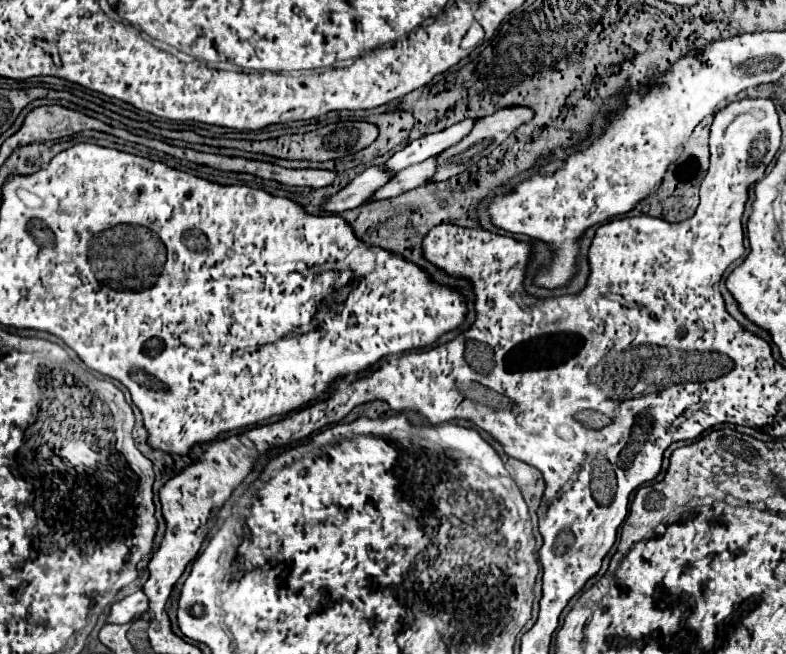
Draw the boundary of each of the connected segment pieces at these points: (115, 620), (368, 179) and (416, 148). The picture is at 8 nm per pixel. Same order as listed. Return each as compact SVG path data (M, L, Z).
M138 590L132 596L126 596L126 598L112 604L110 614L106 618L106 624L126 624L134 616L138 616L146 610L148 610L148 598L144 596L142 590Z
M370 166L362 174L358 174L354 180L350 180L342 190L338 190L334 196L330 196L322 204L322 212L328 214L340 214L344 210L352 210L364 200L368 200L380 186L384 186L392 176L382 166Z
M462 120L460 124L454 124L442 132L428 134L428 136L422 136L422 138L410 142L406 148L402 148L394 156L390 156L384 164L384 168L388 168L392 174L398 174L406 166L424 162L424 160L440 154L444 148L458 144L472 130L474 122L476 120Z

